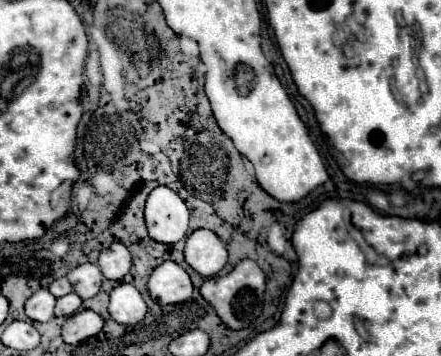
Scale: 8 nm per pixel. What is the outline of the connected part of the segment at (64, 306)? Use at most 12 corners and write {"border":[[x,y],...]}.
{"border":[[75,293],[57,299],[55,315],[69,317],[81,307]]}

